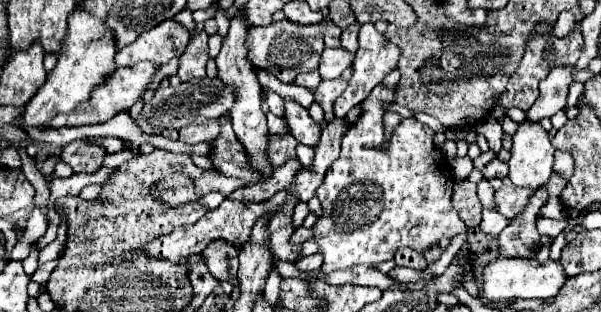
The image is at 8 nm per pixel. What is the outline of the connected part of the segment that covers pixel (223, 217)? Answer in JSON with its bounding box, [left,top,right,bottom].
[139,189,291,265]

